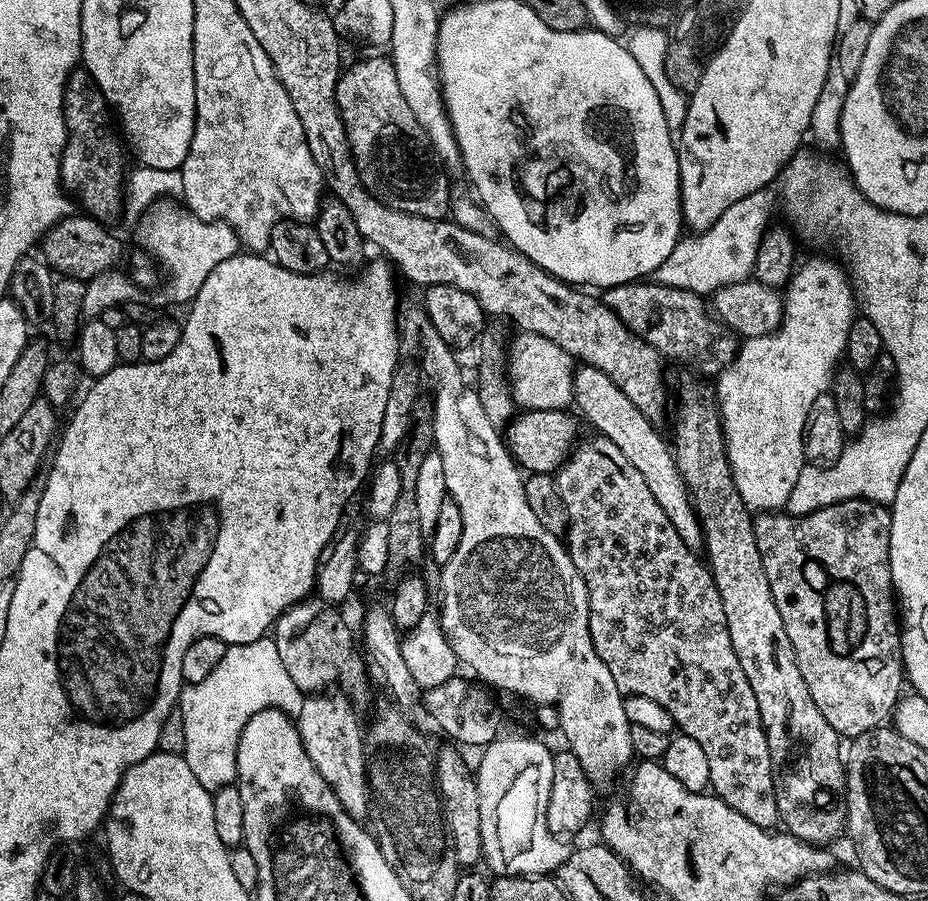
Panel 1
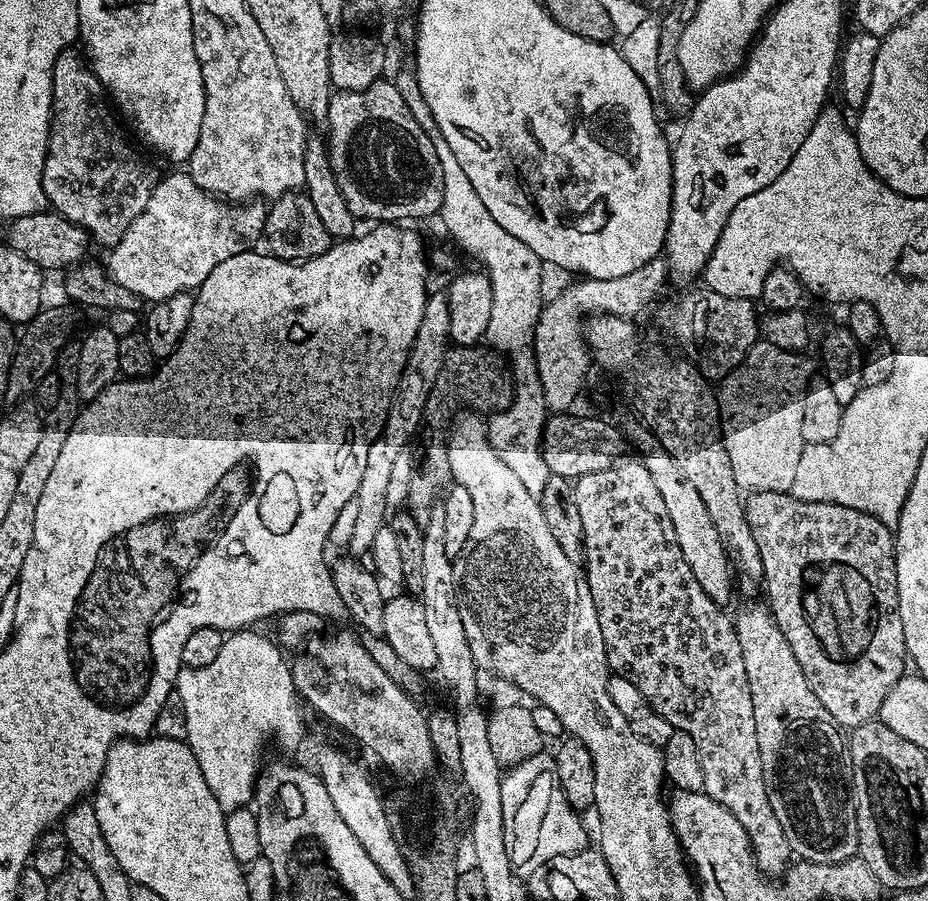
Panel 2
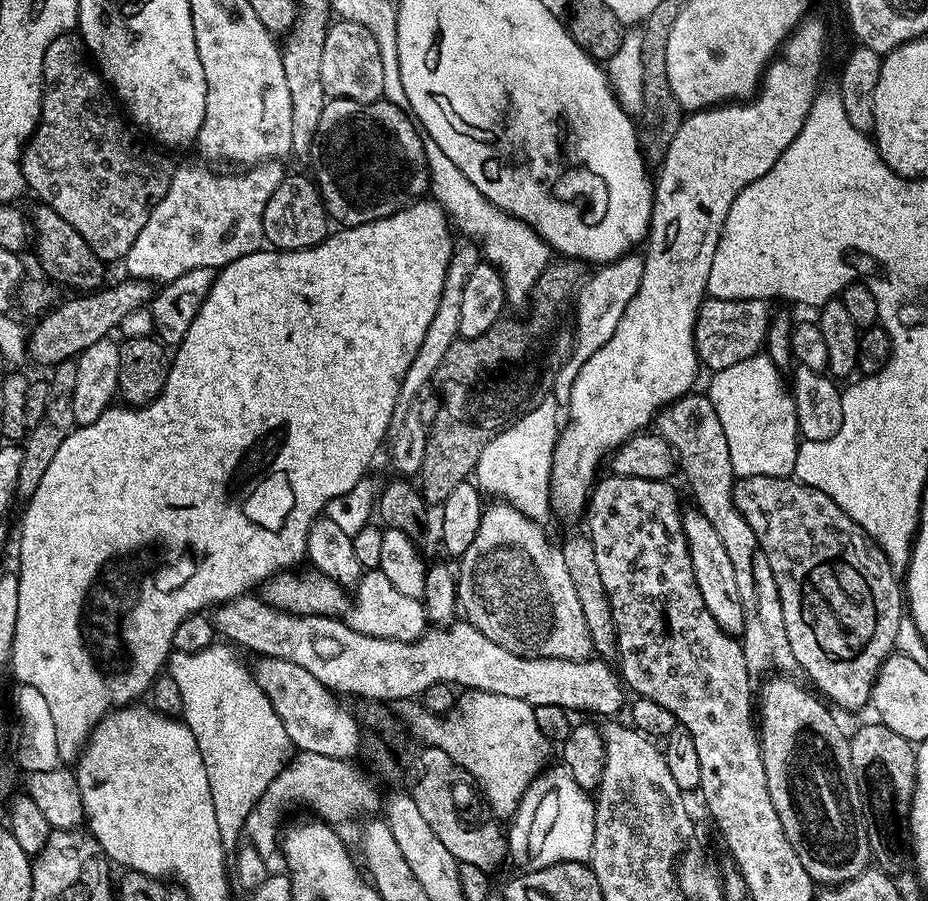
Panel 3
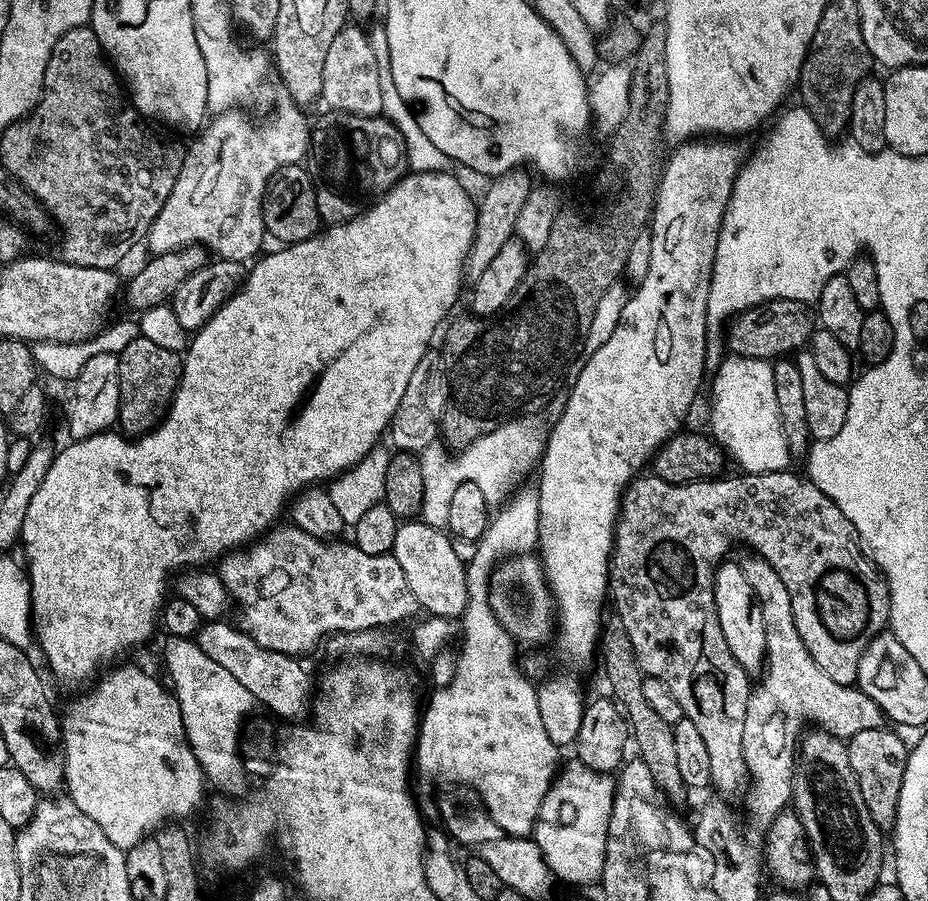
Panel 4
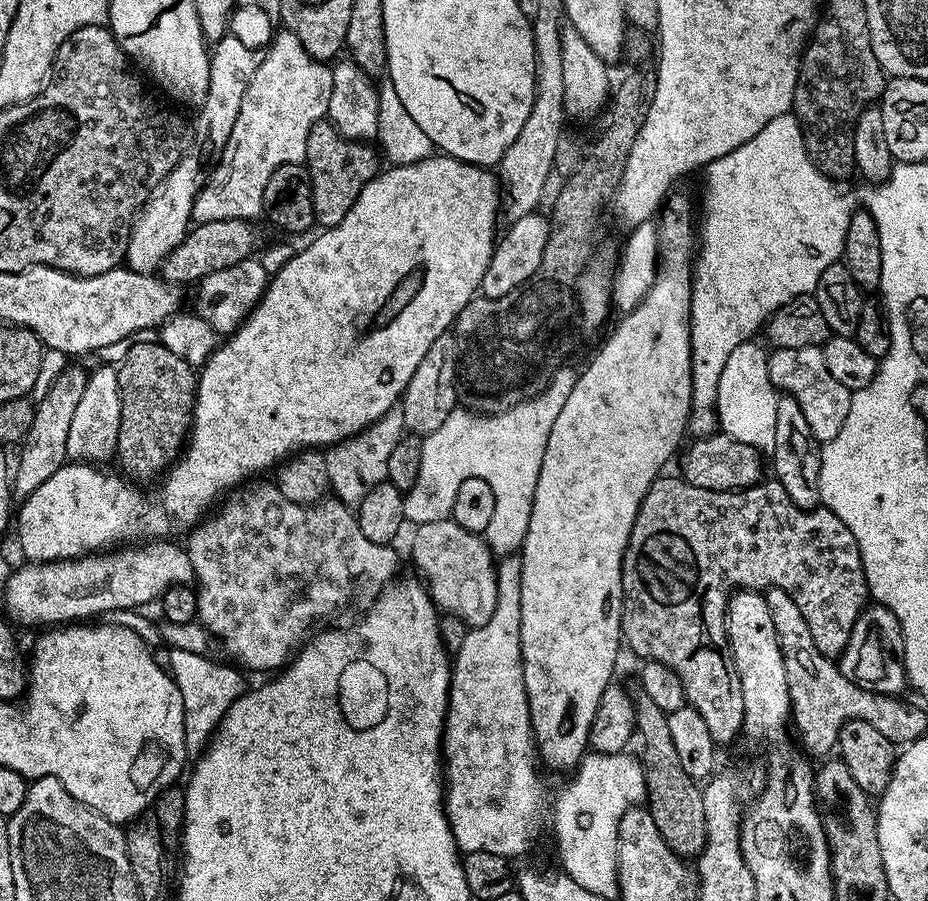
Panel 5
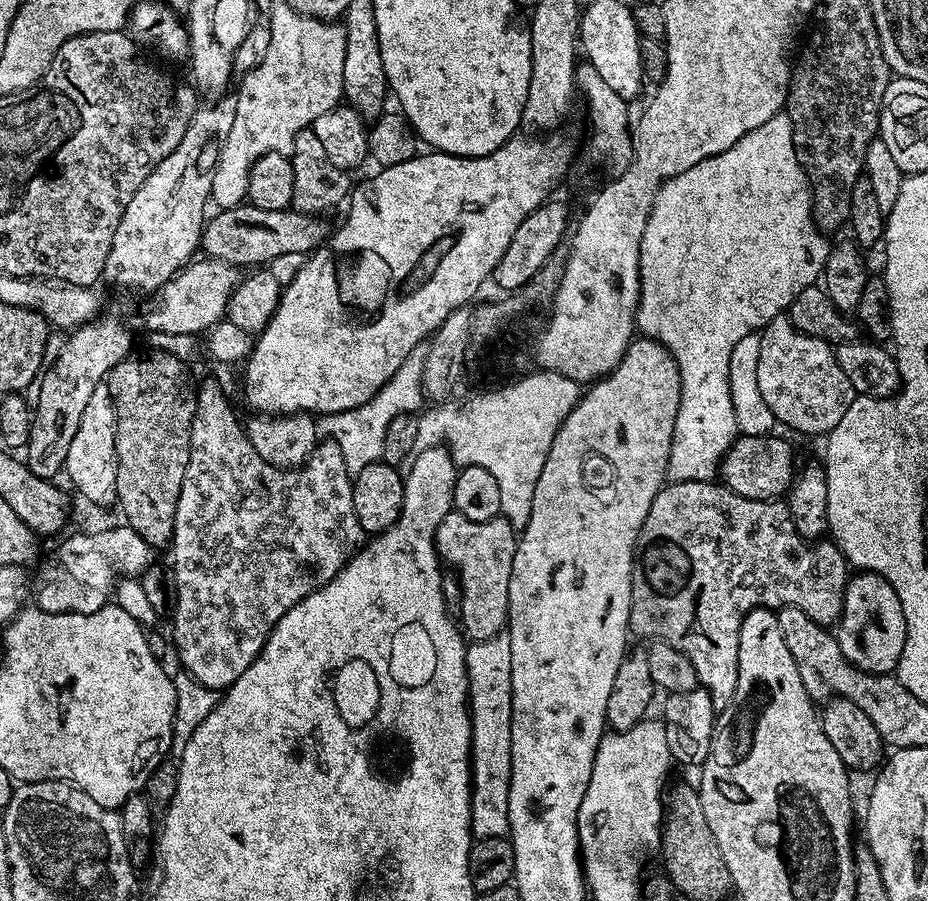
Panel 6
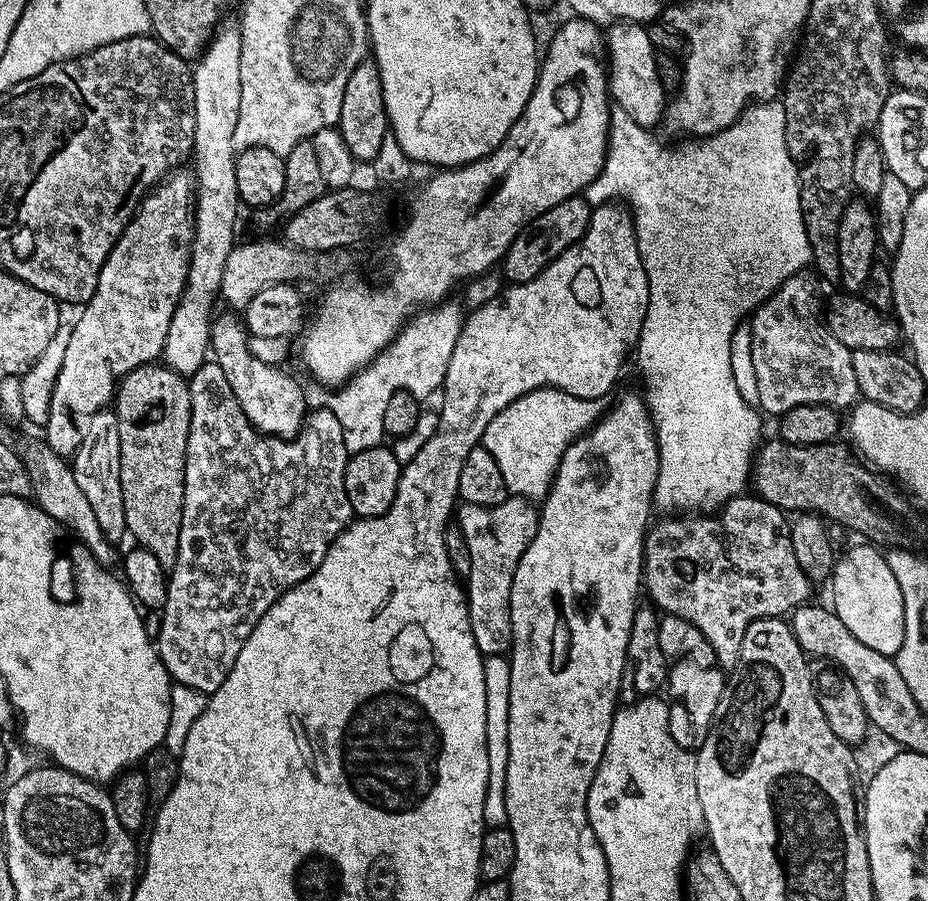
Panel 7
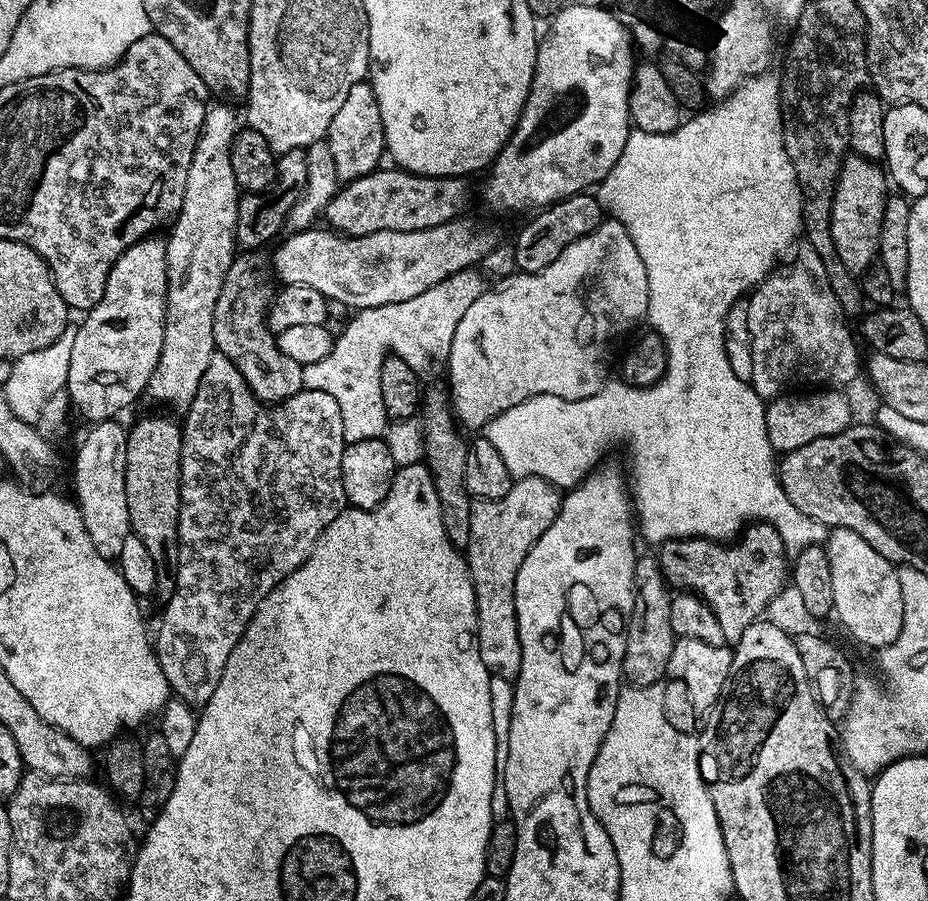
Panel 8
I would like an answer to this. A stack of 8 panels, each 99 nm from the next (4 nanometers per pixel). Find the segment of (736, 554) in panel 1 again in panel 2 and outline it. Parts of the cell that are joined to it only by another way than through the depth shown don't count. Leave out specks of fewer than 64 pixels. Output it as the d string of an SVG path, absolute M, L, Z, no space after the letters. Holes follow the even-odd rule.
M748 604L740 613L735 613L734 623L738 642L742 646L742 662L746 662L746 682L750 682L750 702L754 702L754 730L758 733L758 754L762 754L762 774L766 782L766 794L770 798L770 806L774 810L774 818L782 825L782 834L786 834L786 842L790 842L793 853L799 859L809 860L812 864L837 864L853 859L859 853L858 818L856 807L852 801L852 759L848 757L848 742L845 733L834 718L830 718L830 710L818 702L818 694L810 690L810 682L806 682L806 674L802 666L798 666L798 658L794 658L792 644L786 642L786 634L776 624L771 607L764 604Z

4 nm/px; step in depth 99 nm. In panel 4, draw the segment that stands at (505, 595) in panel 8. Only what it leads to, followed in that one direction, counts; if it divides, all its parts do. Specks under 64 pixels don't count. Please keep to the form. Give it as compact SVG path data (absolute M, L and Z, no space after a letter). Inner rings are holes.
M412 518L401 523L394 534L394 546L391 556L402 566L402 574L406 574L406 586L410 586L410 594L414 594L417 605L425 608L428 616L463 617L468 608L470 593L468 590L468 574L465 561L460 561L456 553L457 545L447 531Z

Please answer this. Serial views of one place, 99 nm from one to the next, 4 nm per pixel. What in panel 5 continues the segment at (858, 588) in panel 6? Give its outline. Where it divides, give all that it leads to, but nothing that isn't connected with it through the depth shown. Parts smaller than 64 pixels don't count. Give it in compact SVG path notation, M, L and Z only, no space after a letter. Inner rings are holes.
M883 604L865 607L859 622L850 634L850 642L838 657L840 673L860 688L878 694L900 696L906 688L904 674L904 639L898 618Z

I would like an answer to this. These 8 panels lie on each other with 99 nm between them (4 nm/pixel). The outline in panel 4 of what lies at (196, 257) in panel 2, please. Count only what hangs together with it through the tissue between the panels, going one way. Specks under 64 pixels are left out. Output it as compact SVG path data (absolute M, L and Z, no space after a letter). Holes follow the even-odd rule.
M283 103L273 110L269 120L261 124L255 124L244 110L221 112L213 119L216 121L212 125L209 123L195 137L197 140L193 142L192 149L189 147L184 153L182 170L178 174L178 182L174 182L170 198L166 198L158 218L154 218L148 227L146 245L152 256L182 250L191 244L201 244L221 260L248 262L261 251L259 248L266 241L262 214L264 192L275 172L282 170L282 166L301 163L310 147L310 120L300 113L303 112L301 105Z

